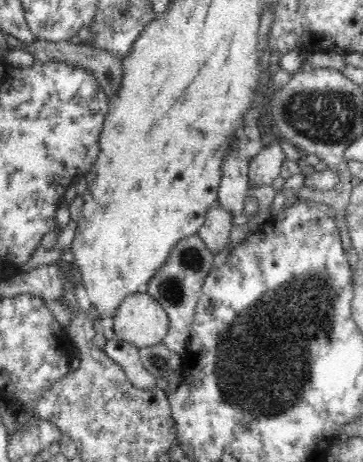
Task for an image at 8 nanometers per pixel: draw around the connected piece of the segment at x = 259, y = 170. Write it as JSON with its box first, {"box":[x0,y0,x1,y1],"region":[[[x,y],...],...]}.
{"box":[249,142,287,188],"region":[[[272,142],[266,145],[249,161],[249,188],[272,184],[272,181],[280,176],[280,168],[284,163],[284,159],[287,158],[280,146],[280,142]]]}

